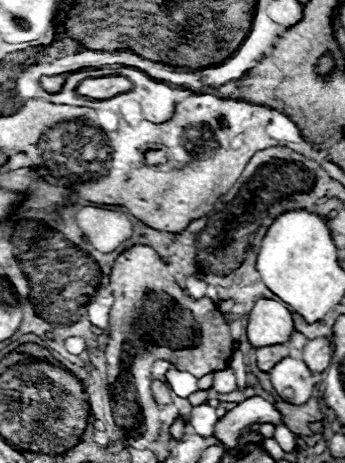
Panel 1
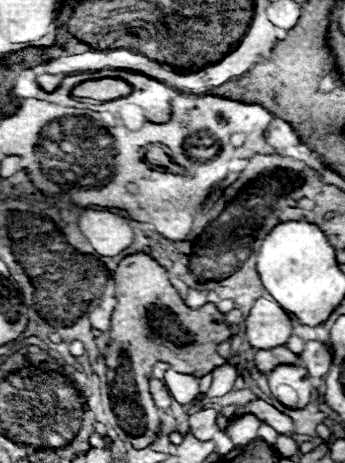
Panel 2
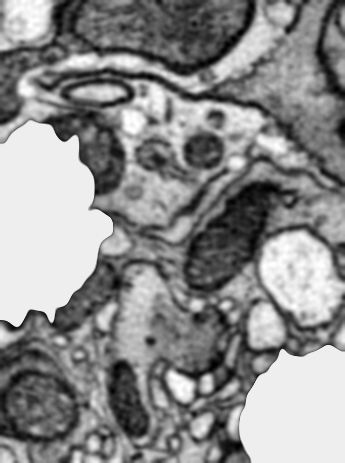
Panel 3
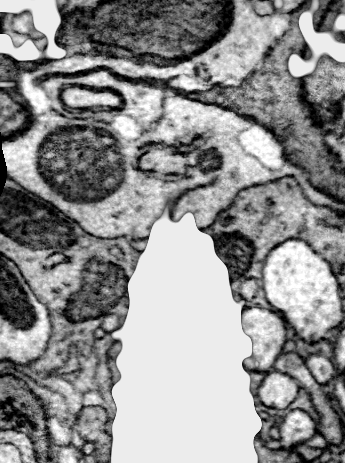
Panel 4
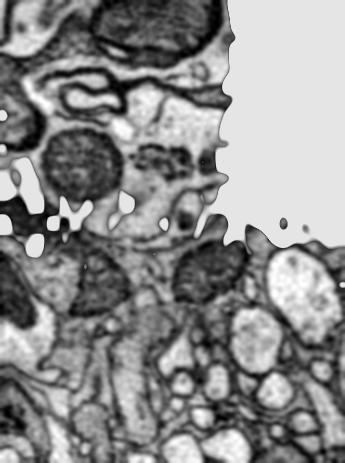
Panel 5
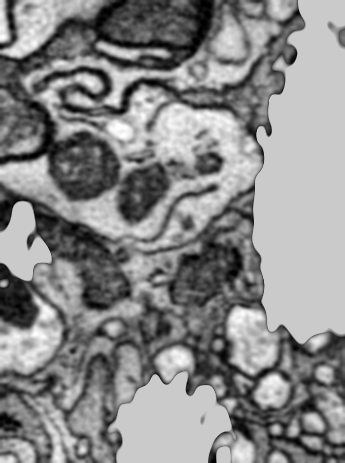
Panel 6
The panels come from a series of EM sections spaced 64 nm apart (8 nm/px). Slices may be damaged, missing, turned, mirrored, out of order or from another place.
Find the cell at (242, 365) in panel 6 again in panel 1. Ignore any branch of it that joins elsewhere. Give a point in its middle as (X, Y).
(271, 323)

